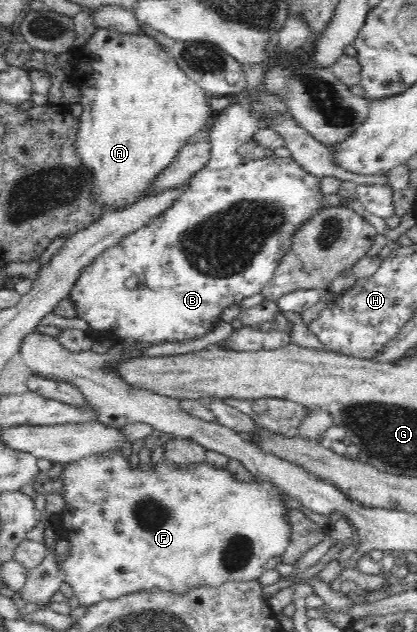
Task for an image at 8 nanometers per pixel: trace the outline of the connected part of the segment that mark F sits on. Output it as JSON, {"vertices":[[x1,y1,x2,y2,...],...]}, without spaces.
{"vertices":[[114,445,105,451,92,451,82,455,72,462,62,463,60,468,60,480,62,480,62,496,65,502,64,510,58,514,50,515,48,522,50,527,58,535,59,540,68,542,68,550,64,558,56,554,57,569,64,580,74,589,74,595,78,597,81,605,86,607,94,606,102,601,120,598,124,594,140,592,140,590,150,590,150,588,163,588,172,592,184,592,192,586,198,584,224,584,232,580,254,580,260,578,268,570,275,569,283,563,288,548,293,542,293,510,288,508,288,493,276,483,265,481,264,479,238,480,236,474,225,466,214,466,212,463,190,463,180,465,176,461,152,462,142,464,135,457,128,457,122,452,122,445]]}

